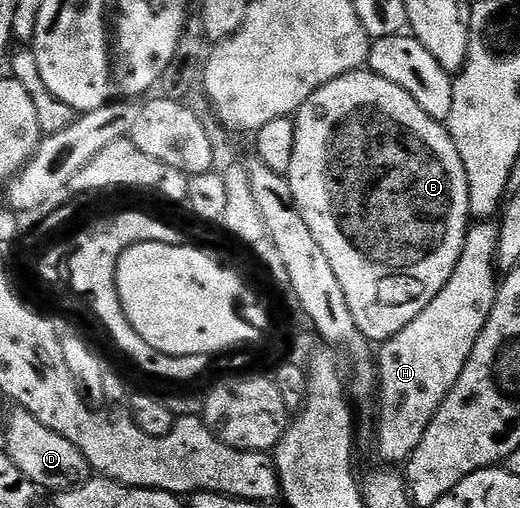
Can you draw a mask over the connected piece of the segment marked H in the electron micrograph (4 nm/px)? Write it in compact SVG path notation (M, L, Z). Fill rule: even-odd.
M476 220L469 225L462 256L448 283L422 308L422 312L402 332L398 332L378 350L378 403L380 419L376 422L376 450L381 463L407 463L414 448L426 436L438 408L450 388L462 376L486 320L496 303L498 289L498 236L500 227L492 220Z

